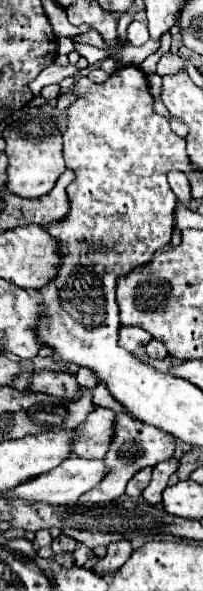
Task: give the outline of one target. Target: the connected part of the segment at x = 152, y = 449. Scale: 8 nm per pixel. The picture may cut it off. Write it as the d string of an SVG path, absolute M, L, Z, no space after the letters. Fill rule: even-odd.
M116 414L116 432L114 432L114 440L110 444L110 452L106 454L104 462L108 466L108 474L104 476L104 480L92 488L90 492L86 492L80 500L84 502L112 502L116 498L120 498L126 490L128 480L140 472L146 466L156 466L158 462L164 462L168 458L174 456L174 438L154 426L148 426L140 420L132 420L126 414Z

